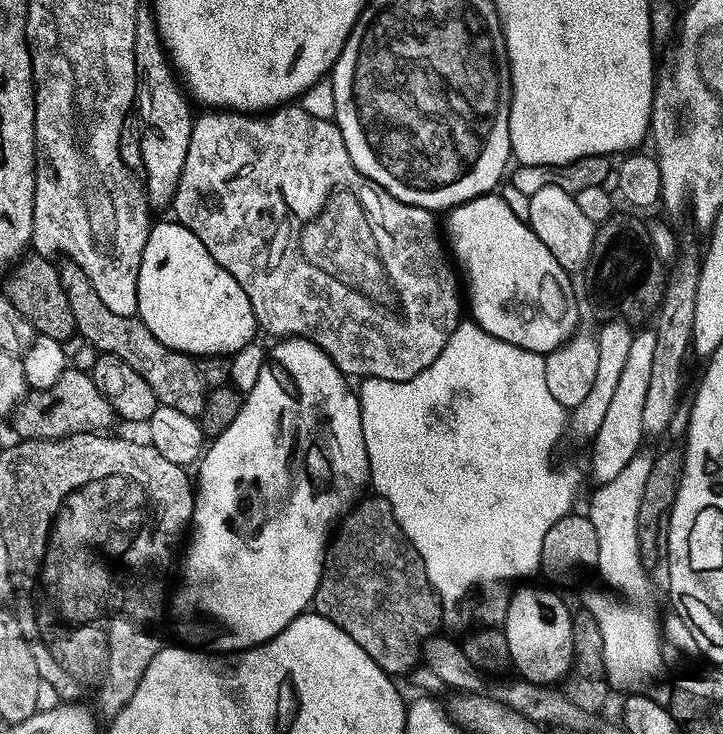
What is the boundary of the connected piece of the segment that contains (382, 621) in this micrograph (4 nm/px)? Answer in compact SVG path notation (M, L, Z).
M375 494L368 495L339 521L328 551L324 553L322 578L311 607L322 618L330 618L334 626L346 630L346 634L350 634L350 638L354 638L354 642L358 642L358 646L362 646L362 650L366 650L389 676L400 678L403 672L421 663L425 642L441 631L442 605L440 595L432 589L418 550L414 550L394 518L390 502Z

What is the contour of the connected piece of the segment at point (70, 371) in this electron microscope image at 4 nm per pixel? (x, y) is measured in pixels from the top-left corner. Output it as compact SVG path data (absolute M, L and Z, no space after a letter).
M65 367L64 373L54 382L54 386L49 388L37 388L29 391L24 399L16 405L16 409L10 414L12 428L17 432L20 440L61 440L64 436L74 436L77 434L100 434L105 431L104 424L114 420L114 413L110 402L94 386L91 375L80 368Z

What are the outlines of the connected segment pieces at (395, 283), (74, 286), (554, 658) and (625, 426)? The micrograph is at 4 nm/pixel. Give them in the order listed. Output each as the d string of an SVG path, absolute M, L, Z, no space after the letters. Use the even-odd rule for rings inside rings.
M281 106L267 114L231 110L201 112L204 113L201 116L199 113L192 121L190 150L186 150L186 164L182 166L182 178L178 178L170 208L176 211L175 219L185 224L200 239L202 246L210 250L214 262L218 262L218 266L222 266L234 278L234 282L246 290L246 298L250 298L252 315L256 317L259 331L269 332L272 338L301 336L304 340L314 342L332 359L334 366L338 366L338 370L349 378L409 380L431 366L434 358L438 358L438 354L447 348L456 327L462 323L462 284L442 239L441 229L440 232L436 229L437 213L394 198L382 186L362 175L358 166L350 162L350 153L346 150L346 142L342 142L342 134L336 123L314 118L314 114L310 114L303 106Z
M73 262L65 264L66 266L60 268L60 277L62 290L66 290L66 302L70 302L70 311L74 313L76 336L88 344L93 344L97 353L114 354L122 358L126 366L138 370L138 374L146 378L150 390L154 390L157 405L165 404L170 406L170 410L178 410L181 414L199 418L208 397L206 387L204 388L204 376L196 365L199 363L188 353L179 352L158 342L158 338L150 334L150 330L140 321L139 316L122 317L112 313L110 307L99 297L98 290L92 284L91 275Z
M520 588L516 593L511 593L508 596L508 608L504 612L502 631L506 646L510 646L511 667L517 668L520 671L517 673L525 680L552 686L563 681L572 668L572 612L558 593L551 592L556 590L548 588Z
M637 331L633 335L630 344L630 354L627 355L626 366L619 375L618 386L615 387L614 398L607 407L606 418L602 421L601 429L598 430L592 448L592 476L597 485L608 484L622 469L626 462L634 458L641 451L640 443L646 440L644 427L642 426L642 406L646 406L646 389L650 383L650 369L654 359L655 331Z

